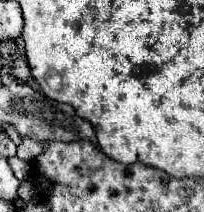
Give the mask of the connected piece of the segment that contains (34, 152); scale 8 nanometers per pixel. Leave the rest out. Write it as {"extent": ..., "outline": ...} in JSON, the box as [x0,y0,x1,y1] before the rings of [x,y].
{"extent":[17,138,45,160],"outline":[[[23,138],[23,142],[21,142],[21,146],[19,146],[19,150],[17,150],[17,156],[21,158],[21,160],[33,160],[35,156],[39,156],[39,152],[43,152],[45,148],[43,148],[43,144],[41,142],[37,142],[37,140],[31,140],[31,138]]]}

